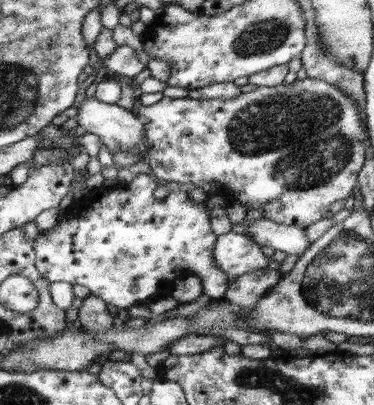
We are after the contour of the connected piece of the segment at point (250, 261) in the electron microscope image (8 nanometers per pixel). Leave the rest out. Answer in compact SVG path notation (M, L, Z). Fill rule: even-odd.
M224 233L218 237L215 243L215 265L228 276L228 283L235 281L237 277L268 267L268 257L264 255L264 261L258 259L262 249L250 241L246 234Z

